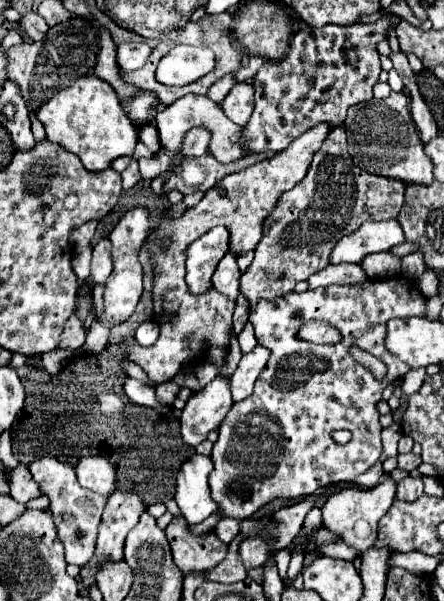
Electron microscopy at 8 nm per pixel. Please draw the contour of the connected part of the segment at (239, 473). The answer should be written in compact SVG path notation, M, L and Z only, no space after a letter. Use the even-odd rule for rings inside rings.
M404 274L388 276L382 280L366 280L366 284L354 286L344 284L306 290L300 294L290 292L282 296L282 300L258 300L258 304L250 308L248 322L254 326L258 344L270 350L270 360L256 380L254 394L242 402L236 402L218 428L220 436L210 456L214 462L214 470L210 472L210 492L218 502L218 512L222 518L246 520L272 500L308 496L320 486L354 480L380 458L382 426L378 422L380 414L376 404L382 400L382 390L410 370L408 364L402 364L402 360L390 356L386 350L386 322L392 318L410 316L426 318L426 298L420 294L416 282ZM304 320L326 320L342 332L342 340L332 346L318 346L300 340L298 330ZM352 346L358 346L382 360L388 368L386 376L378 380L366 366L354 360L350 354ZM334 430L350 430L352 440L344 446L334 444L330 438L330 432Z

